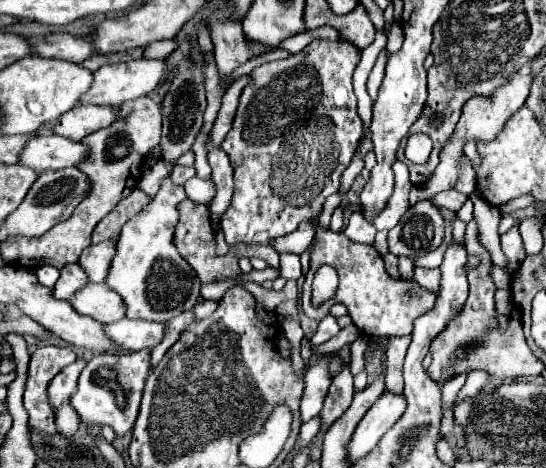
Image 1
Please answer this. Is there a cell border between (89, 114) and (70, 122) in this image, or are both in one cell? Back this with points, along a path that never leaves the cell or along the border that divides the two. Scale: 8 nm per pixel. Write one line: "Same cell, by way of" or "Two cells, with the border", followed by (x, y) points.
Same cell, by way of (82, 123)

